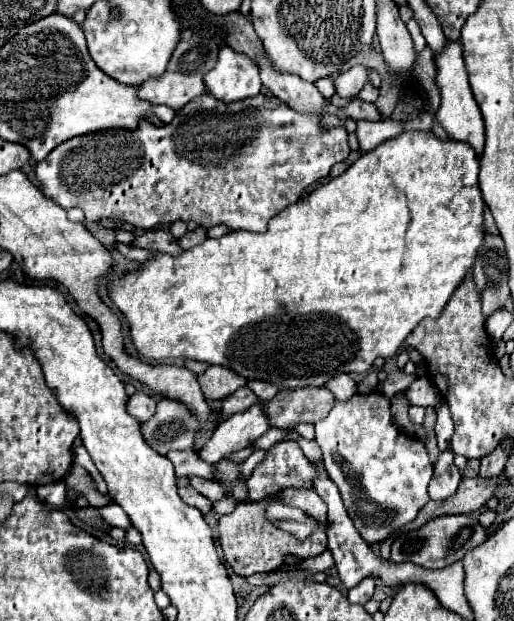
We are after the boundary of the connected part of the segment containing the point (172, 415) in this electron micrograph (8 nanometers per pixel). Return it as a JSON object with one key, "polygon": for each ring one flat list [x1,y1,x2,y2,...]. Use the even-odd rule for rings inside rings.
{"polygon":[[161,398,155,416,141,424,141,432,153,450,167,454,169,450,193,448,195,434,199,434,199,422,181,402]]}

